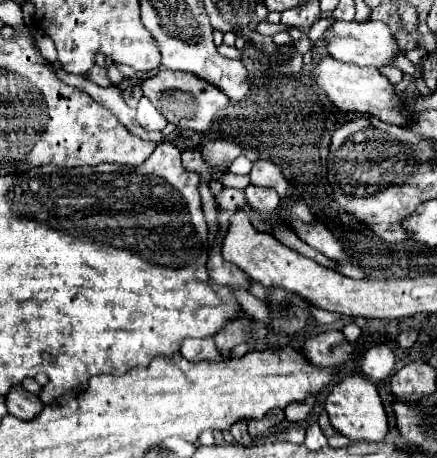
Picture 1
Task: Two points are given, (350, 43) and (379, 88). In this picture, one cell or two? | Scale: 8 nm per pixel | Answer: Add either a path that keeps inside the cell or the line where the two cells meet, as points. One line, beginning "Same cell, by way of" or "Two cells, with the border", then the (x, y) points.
Two cells, with the border (330, 56), (344, 63), (353, 63), (354, 65), (360, 65), (360, 67), (372, 66), (378, 68)

